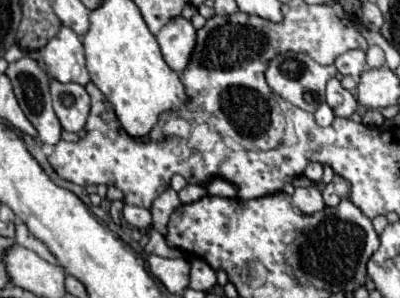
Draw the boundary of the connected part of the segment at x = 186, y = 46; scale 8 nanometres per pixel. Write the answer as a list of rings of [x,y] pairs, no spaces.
[[[177,16],[159,30],[157,42],[171,70],[183,72],[191,60],[191,52],[197,42],[197,30],[189,20],[185,20],[183,16]]]

